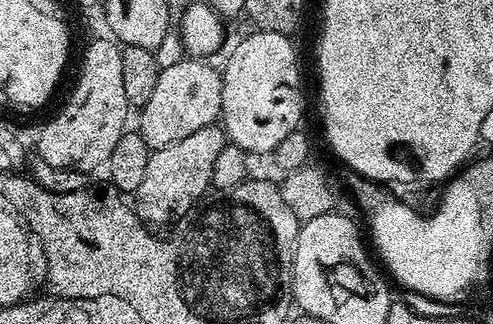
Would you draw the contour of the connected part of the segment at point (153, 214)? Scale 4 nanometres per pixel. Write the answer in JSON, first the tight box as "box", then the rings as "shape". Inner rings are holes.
{"box":[133,124,225,222],"shape":[[[216,124],[192,132],[191,135],[185,136],[185,140],[169,144],[169,148],[151,151],[149,165],[145,168],[144,178],[141,179],[141,188],[133,195],[138,213],[144,219],[156,218],[159,222],[167,222],[186,210],[194,211],[195,201],[211,186],[213,163],[224,144],[225,131],[222,125]]]}

